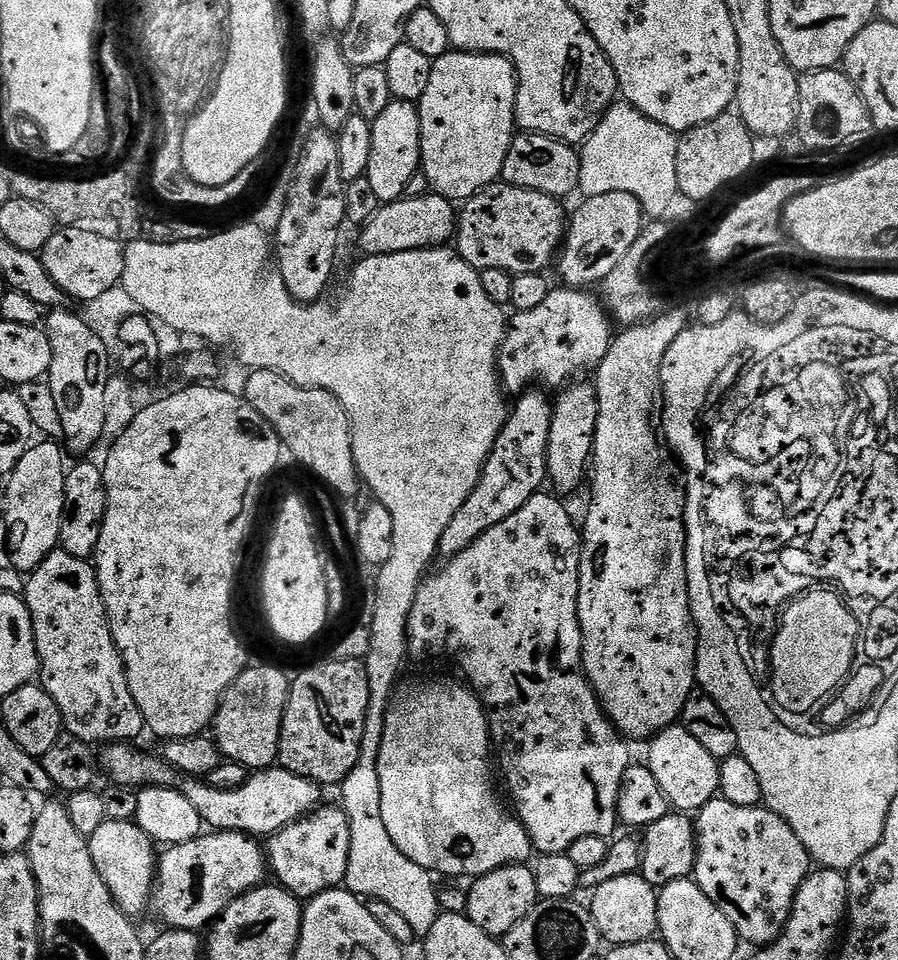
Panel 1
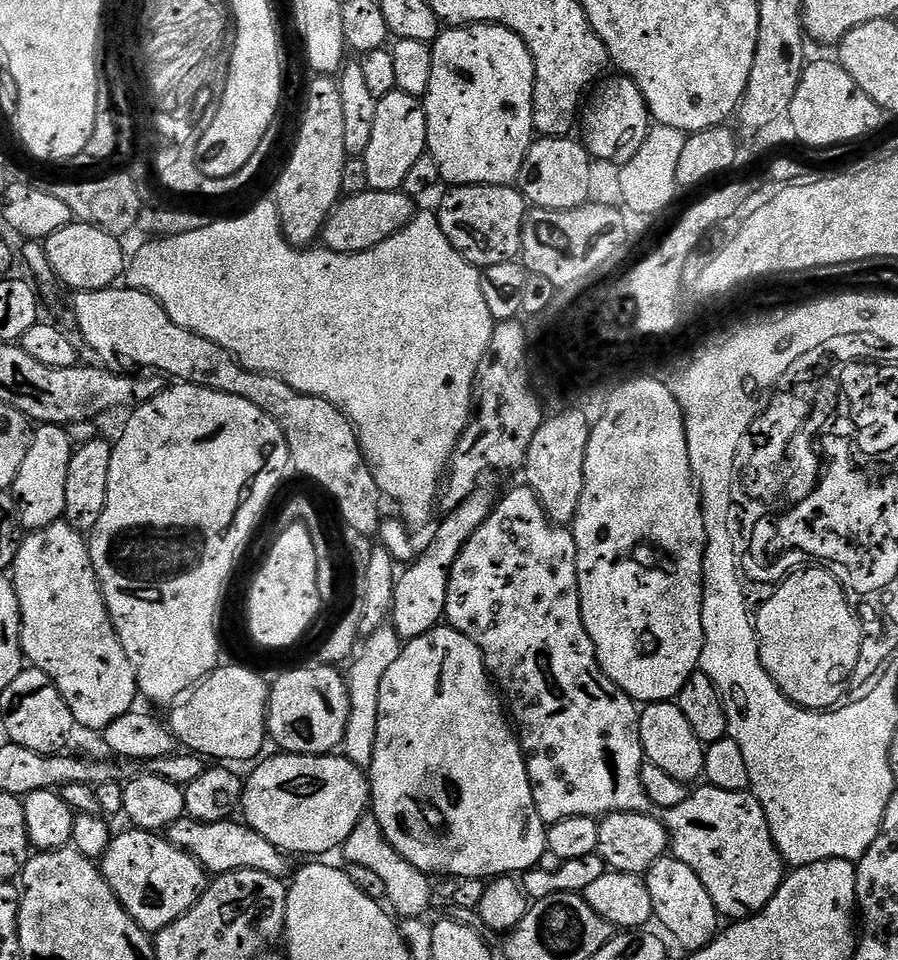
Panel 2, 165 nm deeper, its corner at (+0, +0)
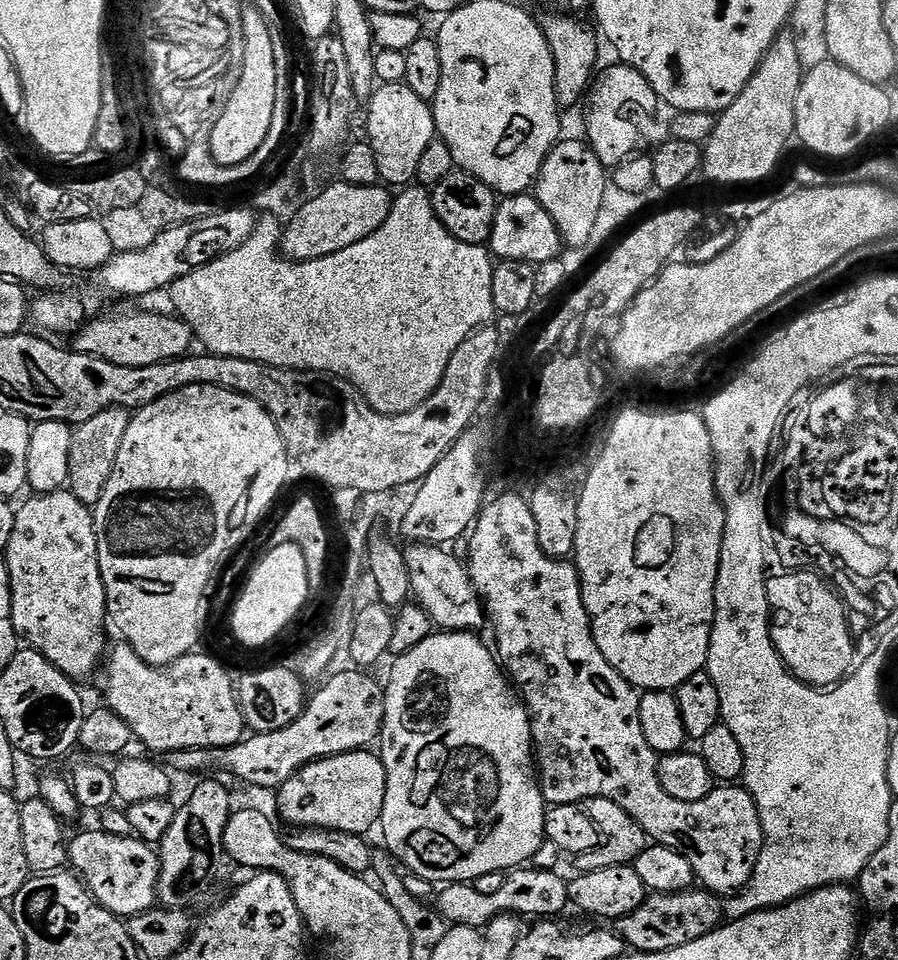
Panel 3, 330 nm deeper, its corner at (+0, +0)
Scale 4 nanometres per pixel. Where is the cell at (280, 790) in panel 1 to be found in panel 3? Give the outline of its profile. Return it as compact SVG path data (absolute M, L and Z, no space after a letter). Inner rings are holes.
M361 750L358 752L343 752L337 756L331 756L325 760L315 760L313 764L307 764L305 768L300 768L296 771L290 779L278 789L278 796L280 796L280 816L288 824L296 824L297 829L301 828L325 828L326 830L338 830L339 832L349 832L355 836L361 834L368 834L371 828L375 829L380 822L380 815L382 814L382 806L386 802L386 770L384 763L380 761L379 755L372 750Z

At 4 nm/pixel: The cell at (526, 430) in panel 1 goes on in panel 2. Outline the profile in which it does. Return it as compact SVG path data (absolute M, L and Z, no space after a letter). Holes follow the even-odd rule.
M483 490L471 492L452 512L443 517L444 521L436 528L436 540L423 545L416 559L399 573L394 586L394 602L390 626L398 633L401 641L407 642L422 634L432 632L444 620L446 594L454 562L459 558L464 544L476 533L478 526L490 518L494 507L494 496Z

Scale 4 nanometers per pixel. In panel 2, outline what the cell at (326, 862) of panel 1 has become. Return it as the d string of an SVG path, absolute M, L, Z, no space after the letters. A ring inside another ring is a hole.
M185 815L178 822L174 822L166 830L166 838L178 850L190 854L203 866L213 877L232 872L236 868L242 870L258 870L262 874L271 876L287 877L289 853L276 848L274 842L266 842L258 830L249 828L243 822L237 822L229 818L218 822L203 823L193 820L191 816Z

